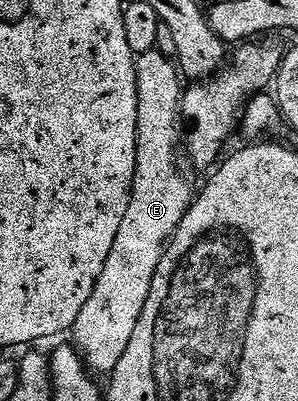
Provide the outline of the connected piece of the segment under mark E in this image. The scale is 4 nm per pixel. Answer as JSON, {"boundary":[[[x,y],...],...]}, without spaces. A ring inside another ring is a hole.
{"boundary":[[[158,50],[138,56],[135,68],[139,94],[137,165],[129,210],[125,213],[125,221],[121,221],[117,241],[113,241],[109,261],[105,261],[105,269],[101,269],[101,277],[97,277],[89,301],[85,301],[85,309],[77,313],[73,328],[74,346],[88,368],[99,377],[110,376],[117,369],[117,361],[121,361],[125,349],[129,349],[133,329],[137,329],[145,301],[149,301],[149,289],[157,265],[161,265],[167,244],[193,202],[191,183],[178,167],[179,155],[181,159],[181,104],[185,90],[184,84],[179,84],[181,72]]]}

